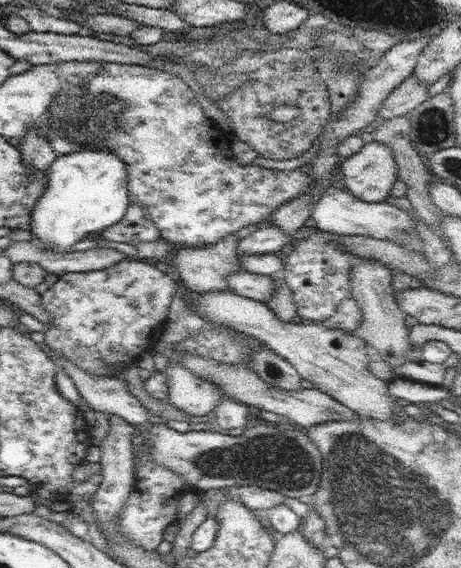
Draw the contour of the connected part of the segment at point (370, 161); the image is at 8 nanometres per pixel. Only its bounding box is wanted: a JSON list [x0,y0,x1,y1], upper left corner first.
[338,142,398,202]

